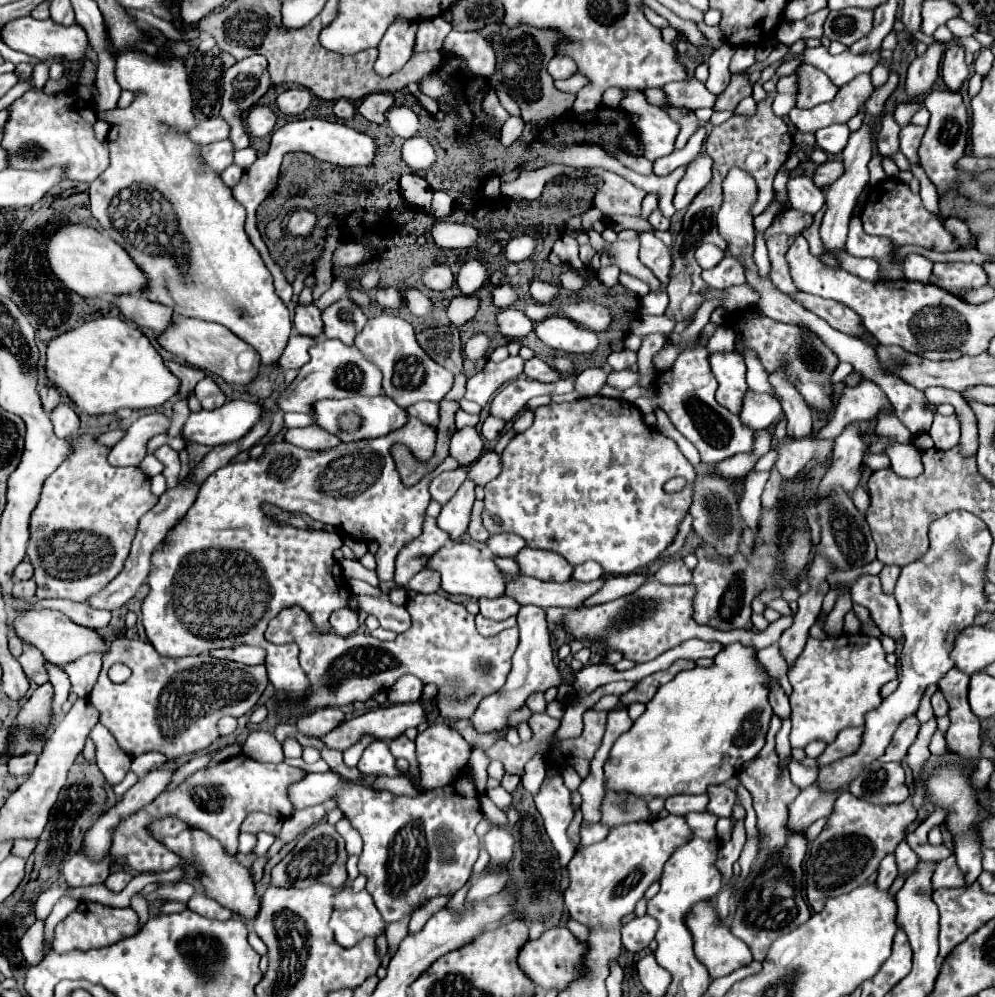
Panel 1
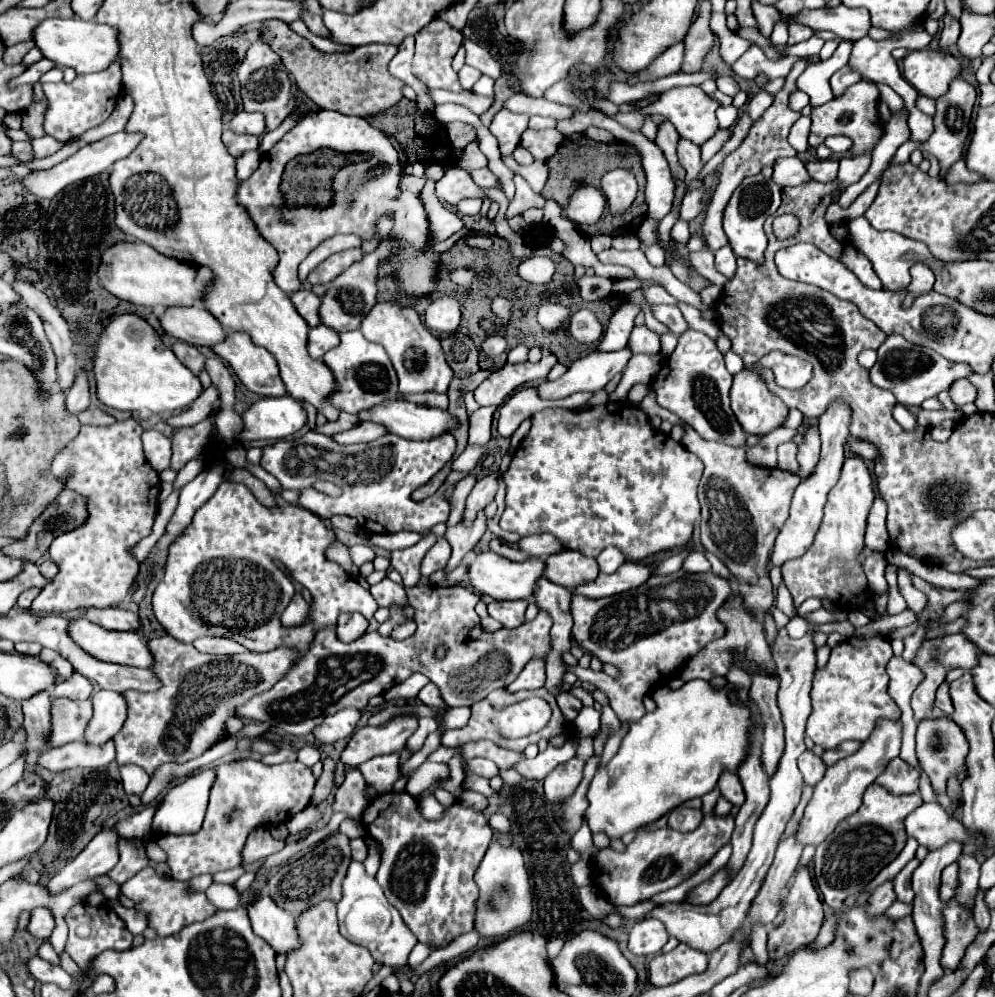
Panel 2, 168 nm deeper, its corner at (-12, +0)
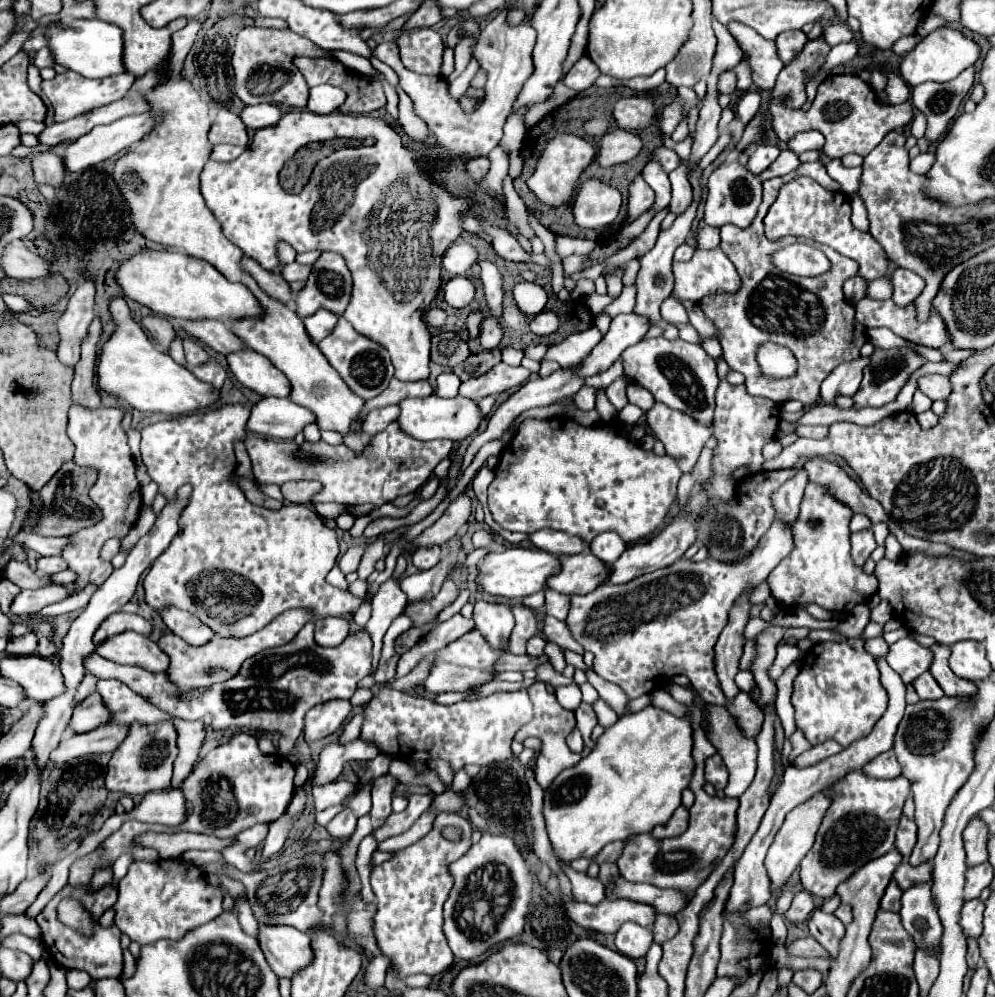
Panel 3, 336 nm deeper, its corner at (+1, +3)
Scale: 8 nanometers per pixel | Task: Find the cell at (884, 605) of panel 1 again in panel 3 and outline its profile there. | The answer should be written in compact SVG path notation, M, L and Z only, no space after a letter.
M871 530L851 534L851 558L855 560L855 566L863 566L875 548L877 544L873 540Z

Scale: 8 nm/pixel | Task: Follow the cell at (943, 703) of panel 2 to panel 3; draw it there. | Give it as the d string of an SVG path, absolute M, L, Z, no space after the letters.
M931 672L921 674L921 676L913 682L913 688L917 690L917 694L919 694L921 700L935 700L935 698L941 698L941 696L943 696L943 690L939 688L939 684L937 684L935 678L931 676Z

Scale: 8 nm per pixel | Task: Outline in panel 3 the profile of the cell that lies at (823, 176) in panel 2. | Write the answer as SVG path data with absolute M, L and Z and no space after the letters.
M783 150L781 156L763 174L759 174L759 178L767 180L767 178L775 178L775 176L785 176L785 174L797 170L799 166L801 166L801 162L799 162L797 154L791 154L789 150Z

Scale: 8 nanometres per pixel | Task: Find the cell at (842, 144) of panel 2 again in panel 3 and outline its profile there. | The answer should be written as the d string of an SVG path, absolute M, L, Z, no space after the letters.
M809 130L809 132L799 132L795 138L791 138L791 142L787 146L791 152L801 154L805 150L821 150L823 144L825 144L823 134L817 130Z

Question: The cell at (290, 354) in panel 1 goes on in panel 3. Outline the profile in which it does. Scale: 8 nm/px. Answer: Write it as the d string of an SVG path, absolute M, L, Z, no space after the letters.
M319 310L317 314L309 316L303 320L305 322L305 330L311 336L311 340L315 344L319 344L327 334L331 334L331 330L337 324L337 314L331 314L329 310Z

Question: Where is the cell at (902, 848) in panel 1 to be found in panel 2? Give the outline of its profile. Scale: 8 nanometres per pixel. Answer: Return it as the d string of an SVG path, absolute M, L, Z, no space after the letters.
M912 859L896 877L894 877L894 893L896 893L896 899L898 901L904 901L904 903L912 903L914 901L914 891L912 891L912 883L910 883L910 877L914 873L914 869L918 867L918 859Z

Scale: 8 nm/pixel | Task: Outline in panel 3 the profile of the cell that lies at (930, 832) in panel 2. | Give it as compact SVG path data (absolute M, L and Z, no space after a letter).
M901 816L899 830L897 830L897 840L895 840L895 848L907 858L911 854L915 842L917 842L917 824L913 820L909 820L907 816Z

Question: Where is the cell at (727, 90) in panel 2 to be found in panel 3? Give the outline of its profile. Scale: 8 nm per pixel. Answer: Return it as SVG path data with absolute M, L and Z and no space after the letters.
M727 72L727 74L723 74L723 78L719 78L719 92L721 94L735 92L735 74L733 72Z

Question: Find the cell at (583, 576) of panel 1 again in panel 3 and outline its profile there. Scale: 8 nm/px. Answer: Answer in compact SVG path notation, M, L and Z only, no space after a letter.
M603 532L591 542L591 552L601 562L607 562L607 564L613 564L615 558L619 558L625 548L627 548L627 544L615 532Z

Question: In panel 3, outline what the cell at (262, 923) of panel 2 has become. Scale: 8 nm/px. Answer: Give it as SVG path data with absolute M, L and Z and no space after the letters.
M259 924L259 946L277 976L291 978L295 970L307 966L313 958L309 936L291 926Z

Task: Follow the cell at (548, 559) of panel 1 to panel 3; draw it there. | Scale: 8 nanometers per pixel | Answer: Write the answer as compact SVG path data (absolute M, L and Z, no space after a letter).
M591 552L559 556L561 570L547 578L547 586L561 594L589 594L607 582L609 568Z

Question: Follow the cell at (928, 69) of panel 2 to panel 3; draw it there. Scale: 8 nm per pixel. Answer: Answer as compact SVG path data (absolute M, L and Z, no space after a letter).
M937 28L931 32L927 38L923 38L909 54L903 56L899 64L899 76L905 78L905 82L947 82L953 80L959 72L969 68L975 60L979 58L979 46L971 40L965 38L959 30L953 28Z

